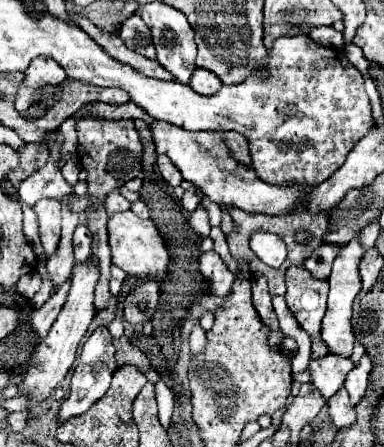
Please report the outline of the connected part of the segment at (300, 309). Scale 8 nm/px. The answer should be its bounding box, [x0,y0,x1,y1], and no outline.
[286,265,328,357]

